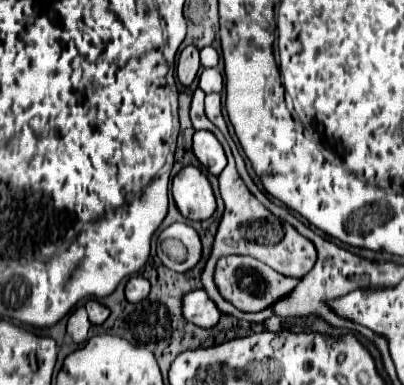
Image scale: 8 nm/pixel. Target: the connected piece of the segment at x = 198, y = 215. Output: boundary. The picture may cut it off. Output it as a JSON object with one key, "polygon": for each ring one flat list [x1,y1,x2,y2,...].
{"polygon":[[185,166,185,170,173,178,171,194,179,212,189,220,207,220,215,212,211,184,195,166]]}

